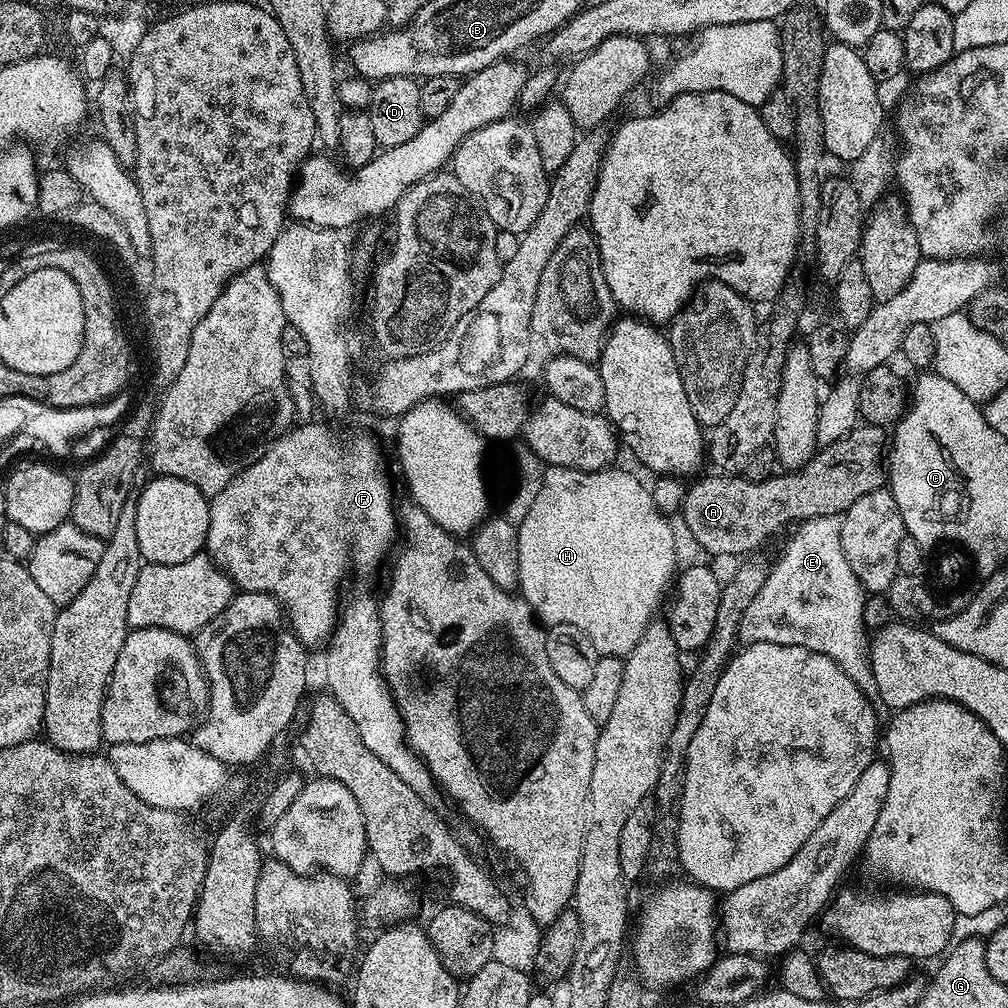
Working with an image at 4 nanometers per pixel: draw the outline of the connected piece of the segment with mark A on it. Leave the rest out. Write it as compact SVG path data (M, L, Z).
M861 423L850 434L823 445L810 463L799 470L784 470L773 474L765 481L752 481L736 474L712 474L705 480L697 479L697 484L689 483L684 493L682 517L688 532L712 556L740 556L743 552L752 554L759 544L764 543L783 524L795 525L815 516L840 516L862 494L878 490L886 484L886 449L890 440L885 429L878 425Z

